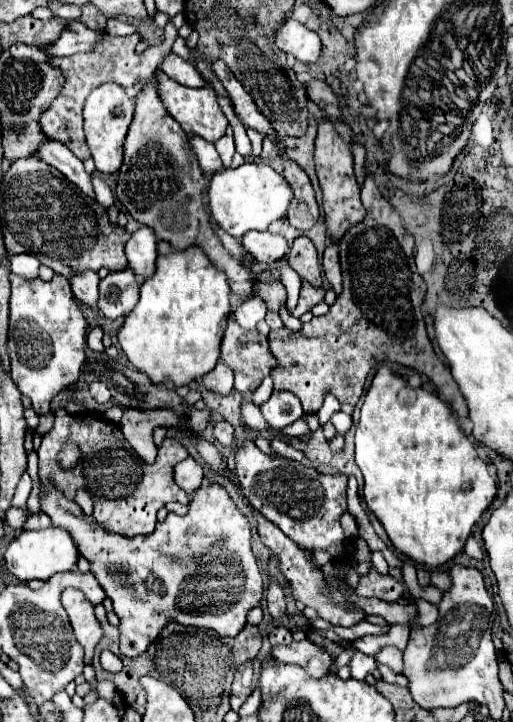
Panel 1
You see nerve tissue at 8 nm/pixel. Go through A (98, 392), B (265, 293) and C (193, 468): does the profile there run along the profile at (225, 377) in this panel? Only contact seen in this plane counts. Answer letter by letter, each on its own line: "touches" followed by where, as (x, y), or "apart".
A: apart
B: apart
C: apart

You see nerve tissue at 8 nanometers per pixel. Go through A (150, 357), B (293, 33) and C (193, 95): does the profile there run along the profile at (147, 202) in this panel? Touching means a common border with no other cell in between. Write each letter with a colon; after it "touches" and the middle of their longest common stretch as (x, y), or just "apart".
A: touches (209, 261)
B: apart
C: touches (167, 109)

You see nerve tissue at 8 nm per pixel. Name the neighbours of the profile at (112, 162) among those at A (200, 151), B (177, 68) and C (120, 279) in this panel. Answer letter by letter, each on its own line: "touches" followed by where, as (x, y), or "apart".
A: apart
B: apart
C: apart

